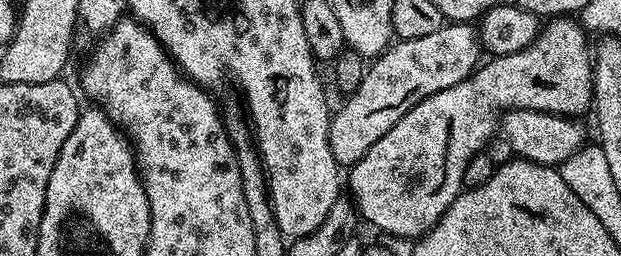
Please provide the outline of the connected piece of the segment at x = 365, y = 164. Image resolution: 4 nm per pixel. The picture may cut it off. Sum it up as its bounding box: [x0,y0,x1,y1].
[346,16,594,240]

